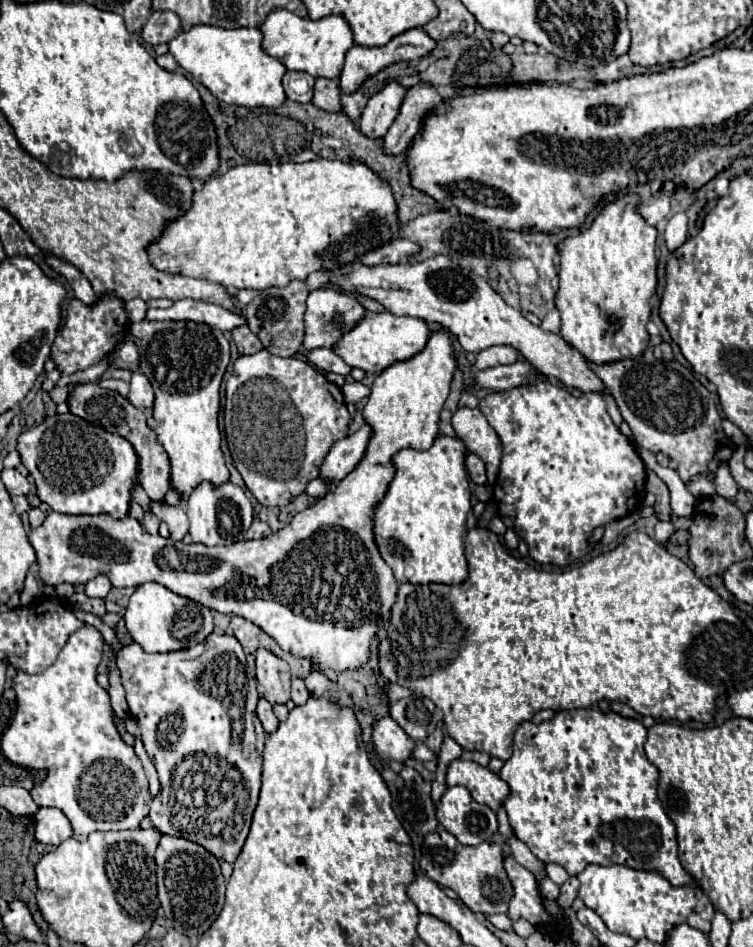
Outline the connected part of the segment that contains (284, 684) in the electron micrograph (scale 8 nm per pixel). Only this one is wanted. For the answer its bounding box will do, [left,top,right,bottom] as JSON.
[256,648,290,704]

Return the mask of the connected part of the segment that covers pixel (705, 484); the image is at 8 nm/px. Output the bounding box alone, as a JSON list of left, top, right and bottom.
[686,476,716,498]

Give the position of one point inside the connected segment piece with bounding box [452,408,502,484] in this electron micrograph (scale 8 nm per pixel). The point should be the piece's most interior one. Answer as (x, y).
(470, 425)

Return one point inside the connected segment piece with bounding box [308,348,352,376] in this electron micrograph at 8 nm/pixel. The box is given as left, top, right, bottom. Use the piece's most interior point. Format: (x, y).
(327, 360)

